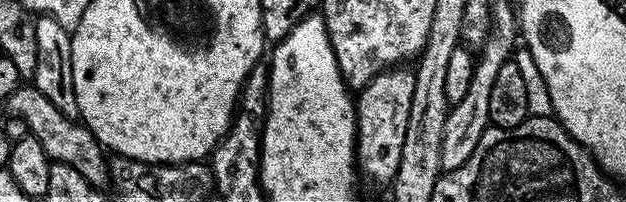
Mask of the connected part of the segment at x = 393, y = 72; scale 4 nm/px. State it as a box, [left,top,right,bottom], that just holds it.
[355,66,415,186]

